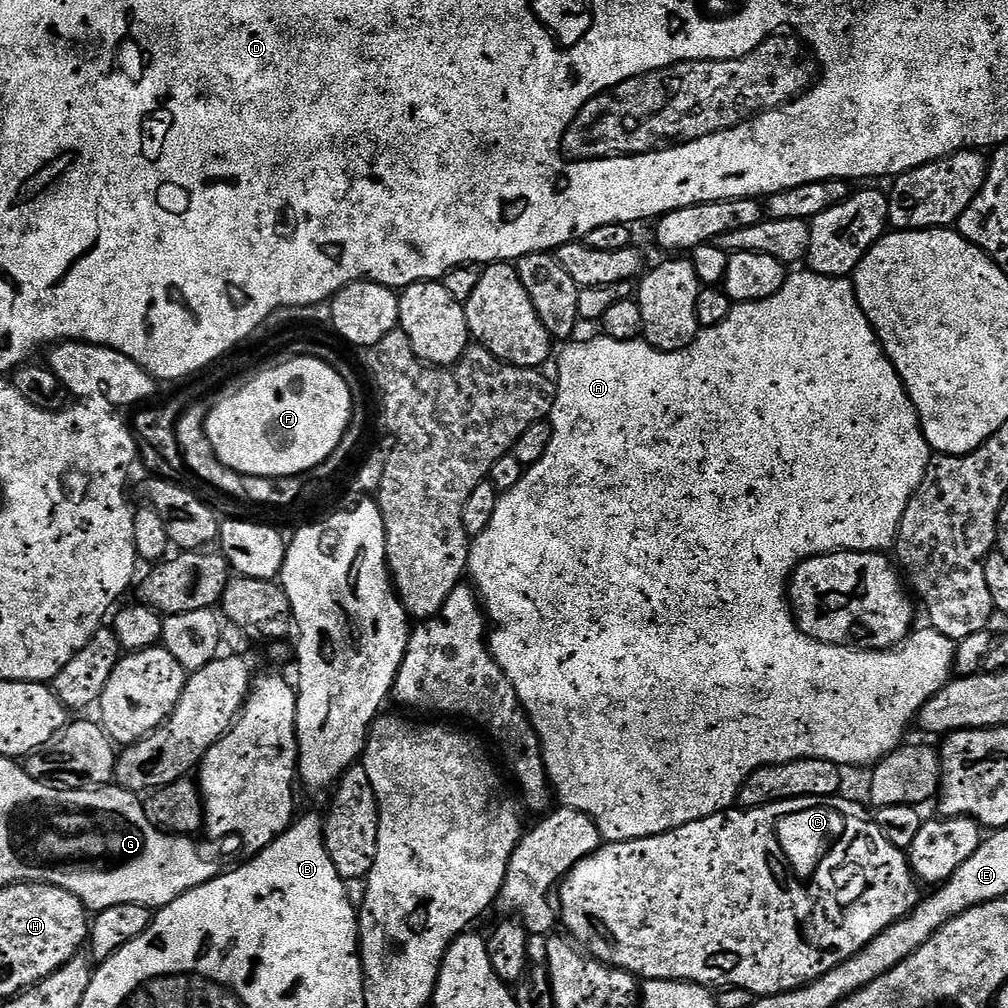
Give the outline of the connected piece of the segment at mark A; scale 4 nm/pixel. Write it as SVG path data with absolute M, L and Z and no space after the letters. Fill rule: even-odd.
M811 270L803 271L793 271L782 286L782 290L778 290L778 294L762 302L733 303L726 322L720 322L713 328L703 329L689 348L683 348L677 352L659 352L643 339L615 340L603 334L597 334L593 340L576 338L567 346L561 347L564 349L561 352L559 349L558 352L560 380L558 376L556 401L550 417L552 426L550 446L546 454L542 454L540 461L525 471L522 482L518 482L514 490L501 495L498 510L494 510L494 518L490 518L490 526L486 526L486 530L482 530L482 534L471 541L468 549L467 575L470 580L472 576L471 583L482 601L482 607L492 627L488 636L488 649L492 651L493 658L510 678L520 699L520 705L524 707L524 713L527 714L533 730L538 734L542 746L542 758L548 771L548 783L552 786L555 799L565 808L582 810L582 814L590 814L590 818L598 826L601 837L605 841L617 844L627 840L650 838L686 826L690 822L710 818L719 812L727 812L737 803L740 787L746 782L746 778L750 778L750 774L754 774L754 770L762 766L806 758L822 758L841 766L875 765L901 747L908 723L911 720L913 723L919 717L922 706L926 706L926 702L930 702L930 698L934 698L934 694L938 694L938 690L945 688L949 680L953 679L956 667L956 641L946 638L946 634L938 634L930 626L924 626L921 632L913 631L901 644L897 644L894 650L861 650L818 642L802 634L796 624L796 619L792 616L792 608L788 604L788 581L792 579L792 572L803 560L809 560L812 556L824 556L827 552L887 553L895 545L896 532L900 529L902 514L906 514L906 506L910 498L914 498L928 469L928 461L934 455L932 449L928 447L920 425L920 416L916 413L916 407L912 399L908 397L907 390L904 389L898 370L894 370L862 306L858 306L855 283L842 276L823 276Z

